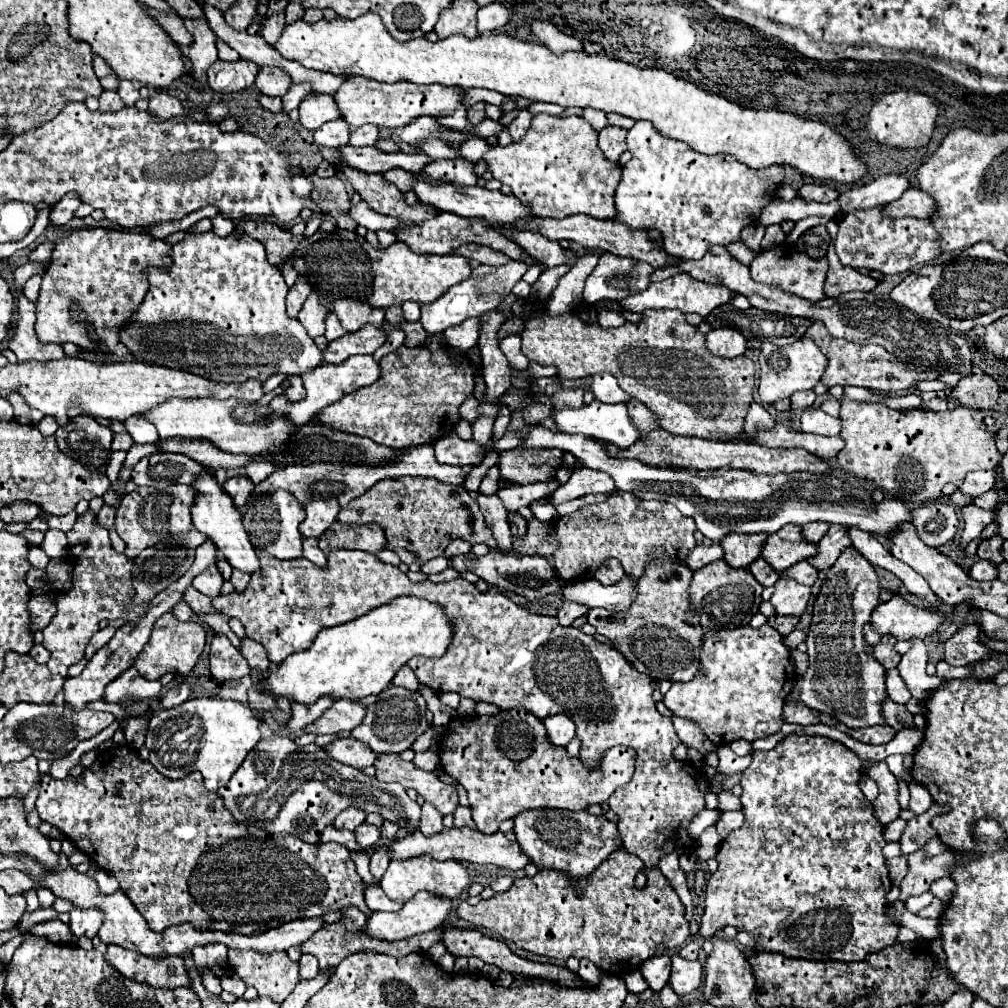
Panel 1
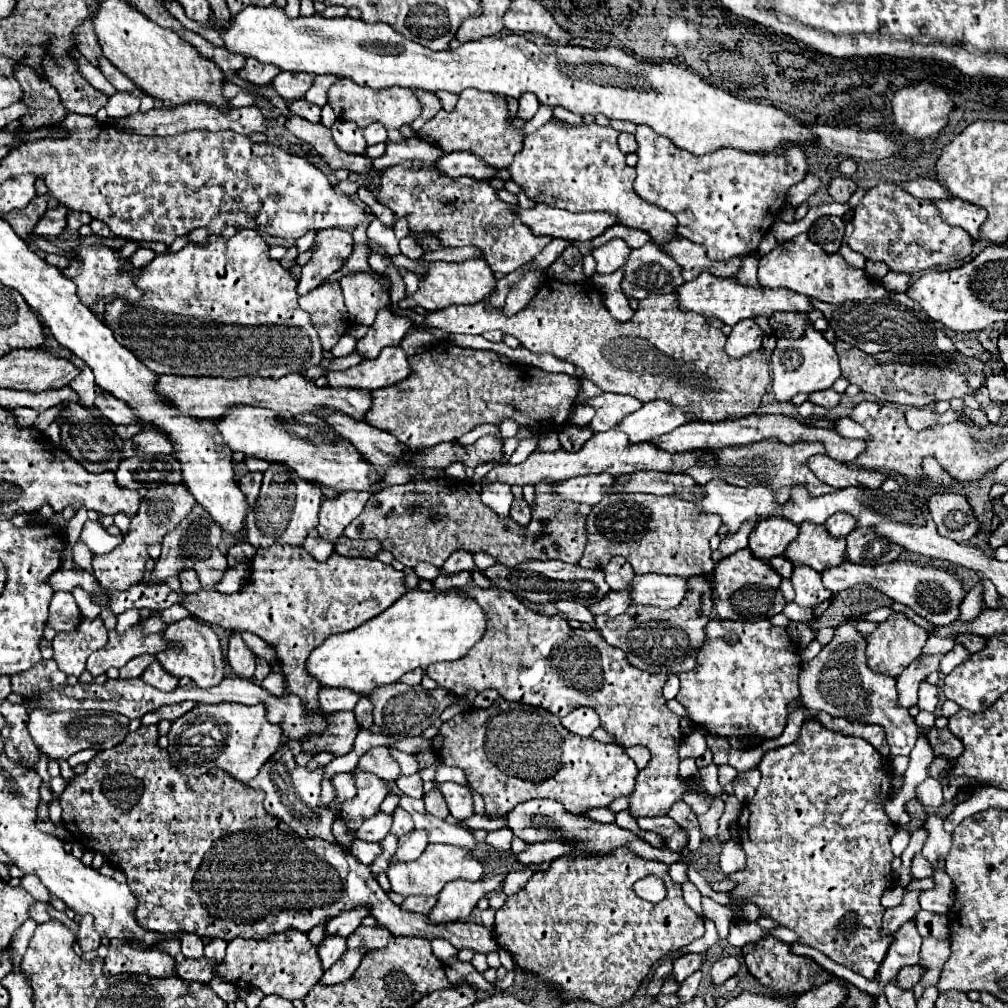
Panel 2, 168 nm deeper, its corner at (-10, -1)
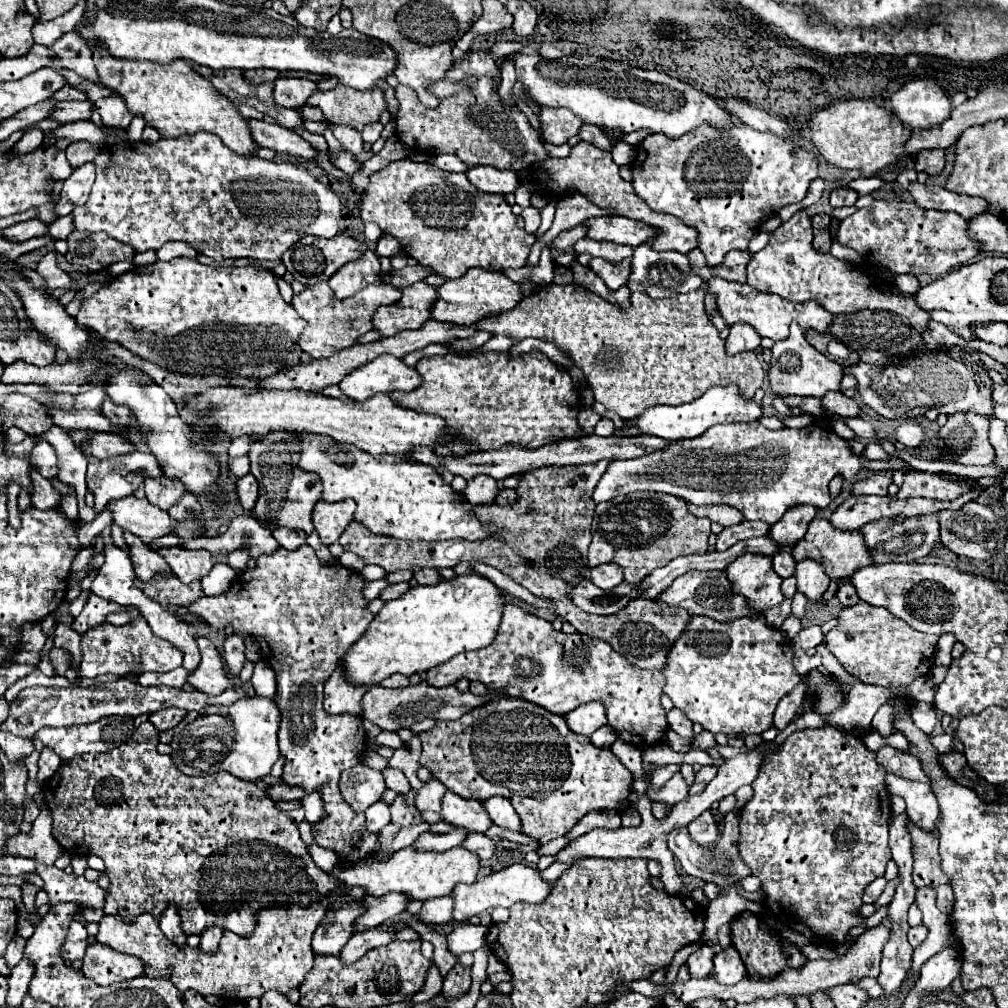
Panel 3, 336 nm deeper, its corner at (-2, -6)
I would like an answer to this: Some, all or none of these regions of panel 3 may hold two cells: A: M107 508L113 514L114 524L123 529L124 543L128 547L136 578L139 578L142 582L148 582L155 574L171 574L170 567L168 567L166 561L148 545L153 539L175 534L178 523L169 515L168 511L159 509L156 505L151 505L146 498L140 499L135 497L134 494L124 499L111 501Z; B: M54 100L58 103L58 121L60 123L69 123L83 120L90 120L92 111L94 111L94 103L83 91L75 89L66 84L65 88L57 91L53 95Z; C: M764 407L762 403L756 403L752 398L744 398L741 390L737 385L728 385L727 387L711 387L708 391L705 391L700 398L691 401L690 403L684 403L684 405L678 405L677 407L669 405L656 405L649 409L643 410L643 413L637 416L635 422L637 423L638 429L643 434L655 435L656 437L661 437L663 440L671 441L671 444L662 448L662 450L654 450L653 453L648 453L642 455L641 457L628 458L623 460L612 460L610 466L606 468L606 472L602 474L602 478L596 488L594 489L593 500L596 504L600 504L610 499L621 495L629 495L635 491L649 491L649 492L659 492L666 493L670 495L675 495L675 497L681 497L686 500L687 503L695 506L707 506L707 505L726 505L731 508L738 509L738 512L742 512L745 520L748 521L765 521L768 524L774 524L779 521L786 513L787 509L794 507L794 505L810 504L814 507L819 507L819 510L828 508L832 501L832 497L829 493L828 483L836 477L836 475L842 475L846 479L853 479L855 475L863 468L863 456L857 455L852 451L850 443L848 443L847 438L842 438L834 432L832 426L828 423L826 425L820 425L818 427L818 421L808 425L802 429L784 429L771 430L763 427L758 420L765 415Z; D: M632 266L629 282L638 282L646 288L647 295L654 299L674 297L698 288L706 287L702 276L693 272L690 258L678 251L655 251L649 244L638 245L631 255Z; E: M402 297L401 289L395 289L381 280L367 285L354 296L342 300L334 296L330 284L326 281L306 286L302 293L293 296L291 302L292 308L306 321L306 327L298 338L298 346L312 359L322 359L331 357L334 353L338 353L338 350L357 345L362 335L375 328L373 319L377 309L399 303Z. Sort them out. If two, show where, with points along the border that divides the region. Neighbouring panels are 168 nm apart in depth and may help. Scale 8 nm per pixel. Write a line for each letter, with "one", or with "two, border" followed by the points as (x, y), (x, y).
A: two, border (123, 530), (126, 529), (133, 532), (147, 544)
B: two, border (88, 100), (74, 100), (60, 101)
C: two, border (757, 421), (714, 424), (698, 436), (671, 442)
D: one
E: one

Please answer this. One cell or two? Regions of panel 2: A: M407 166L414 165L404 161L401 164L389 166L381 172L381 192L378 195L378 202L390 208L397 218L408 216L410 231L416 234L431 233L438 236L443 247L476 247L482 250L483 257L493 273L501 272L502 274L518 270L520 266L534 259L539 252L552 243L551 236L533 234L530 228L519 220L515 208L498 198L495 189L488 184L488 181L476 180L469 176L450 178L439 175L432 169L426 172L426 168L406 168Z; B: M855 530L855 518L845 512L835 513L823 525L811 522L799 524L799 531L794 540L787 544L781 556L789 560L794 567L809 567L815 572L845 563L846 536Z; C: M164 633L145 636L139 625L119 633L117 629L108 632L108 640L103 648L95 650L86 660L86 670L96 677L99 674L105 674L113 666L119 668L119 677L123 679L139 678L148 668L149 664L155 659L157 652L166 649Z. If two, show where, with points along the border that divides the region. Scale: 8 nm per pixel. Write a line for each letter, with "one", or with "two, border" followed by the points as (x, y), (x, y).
A: one
B: two, border (823, 524), (832, 536), (844, 539)
C: two, border (154, 655), (148, 652), (141, 653), (119, 668)

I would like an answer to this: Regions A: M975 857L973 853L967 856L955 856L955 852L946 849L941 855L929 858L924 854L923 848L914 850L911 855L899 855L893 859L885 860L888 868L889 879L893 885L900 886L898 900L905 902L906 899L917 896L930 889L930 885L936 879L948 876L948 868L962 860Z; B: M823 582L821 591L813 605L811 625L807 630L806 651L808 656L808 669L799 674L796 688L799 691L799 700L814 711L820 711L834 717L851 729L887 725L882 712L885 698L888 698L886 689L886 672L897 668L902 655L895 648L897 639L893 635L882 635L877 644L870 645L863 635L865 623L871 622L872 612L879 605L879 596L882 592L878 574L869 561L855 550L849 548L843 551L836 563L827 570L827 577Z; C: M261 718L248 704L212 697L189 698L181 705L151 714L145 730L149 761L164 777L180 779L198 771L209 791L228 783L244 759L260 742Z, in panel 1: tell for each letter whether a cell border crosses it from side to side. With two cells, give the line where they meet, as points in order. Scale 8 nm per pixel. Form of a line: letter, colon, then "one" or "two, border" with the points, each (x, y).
A: two, border (906, 856), (908, 870), (899, 884)
B: two, border (873, 646), (871, 654), (886, 671)
C: one

